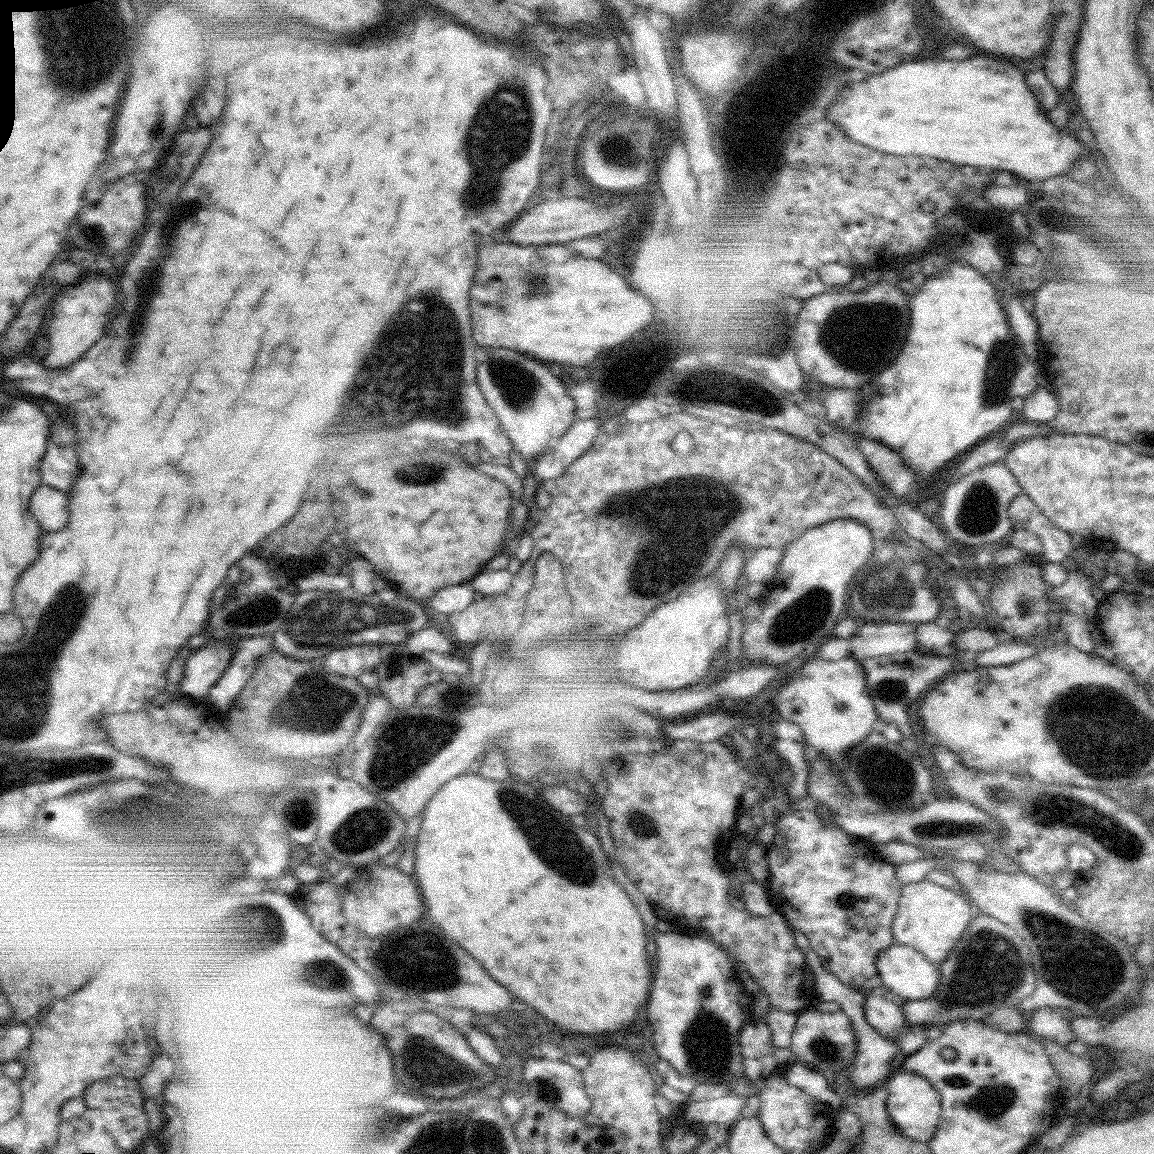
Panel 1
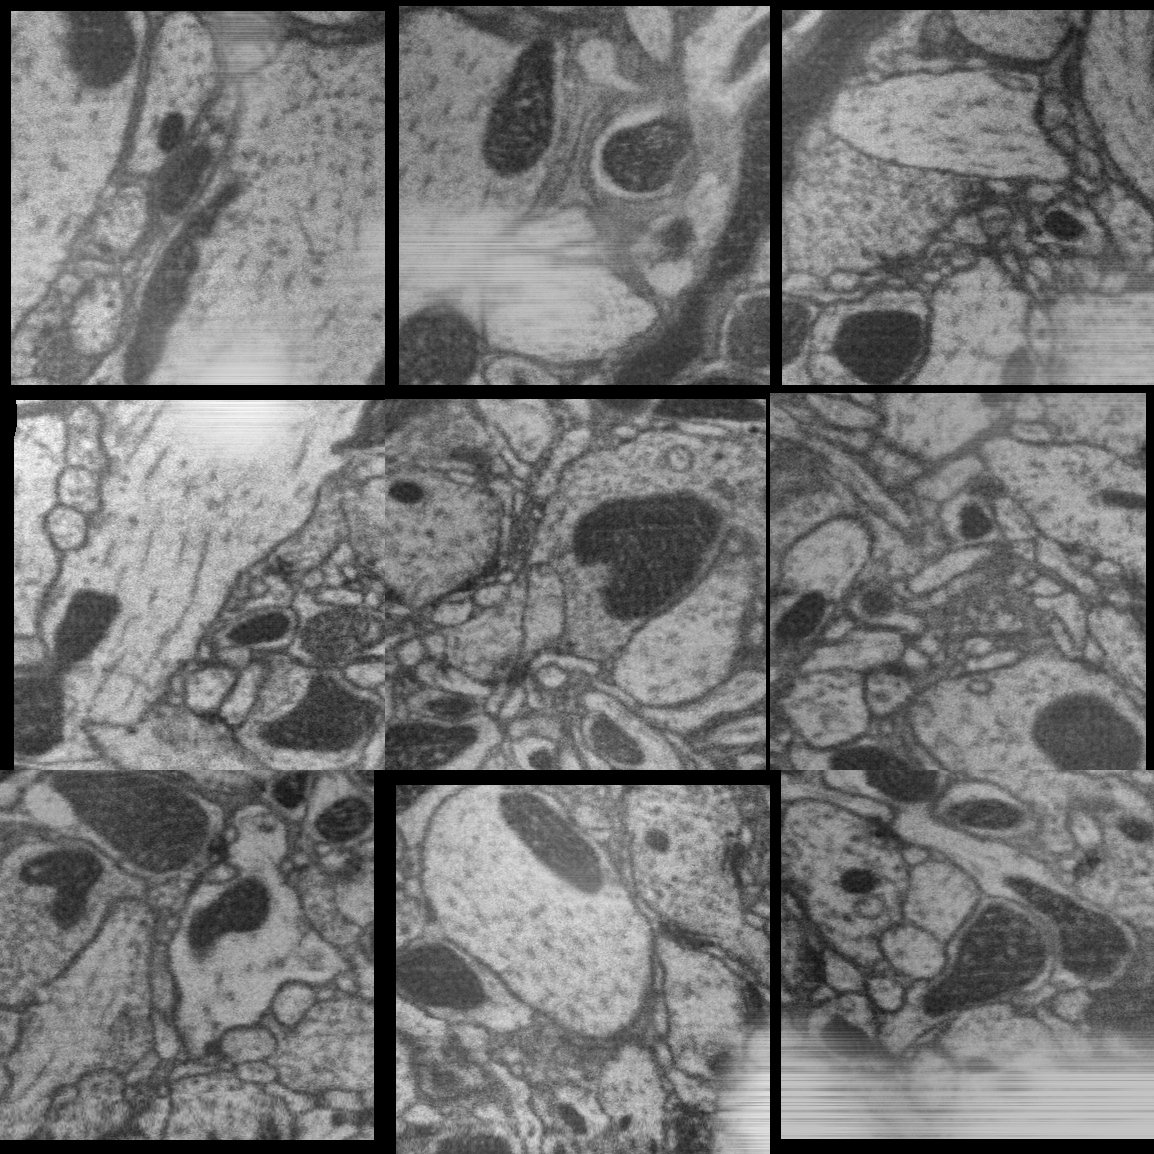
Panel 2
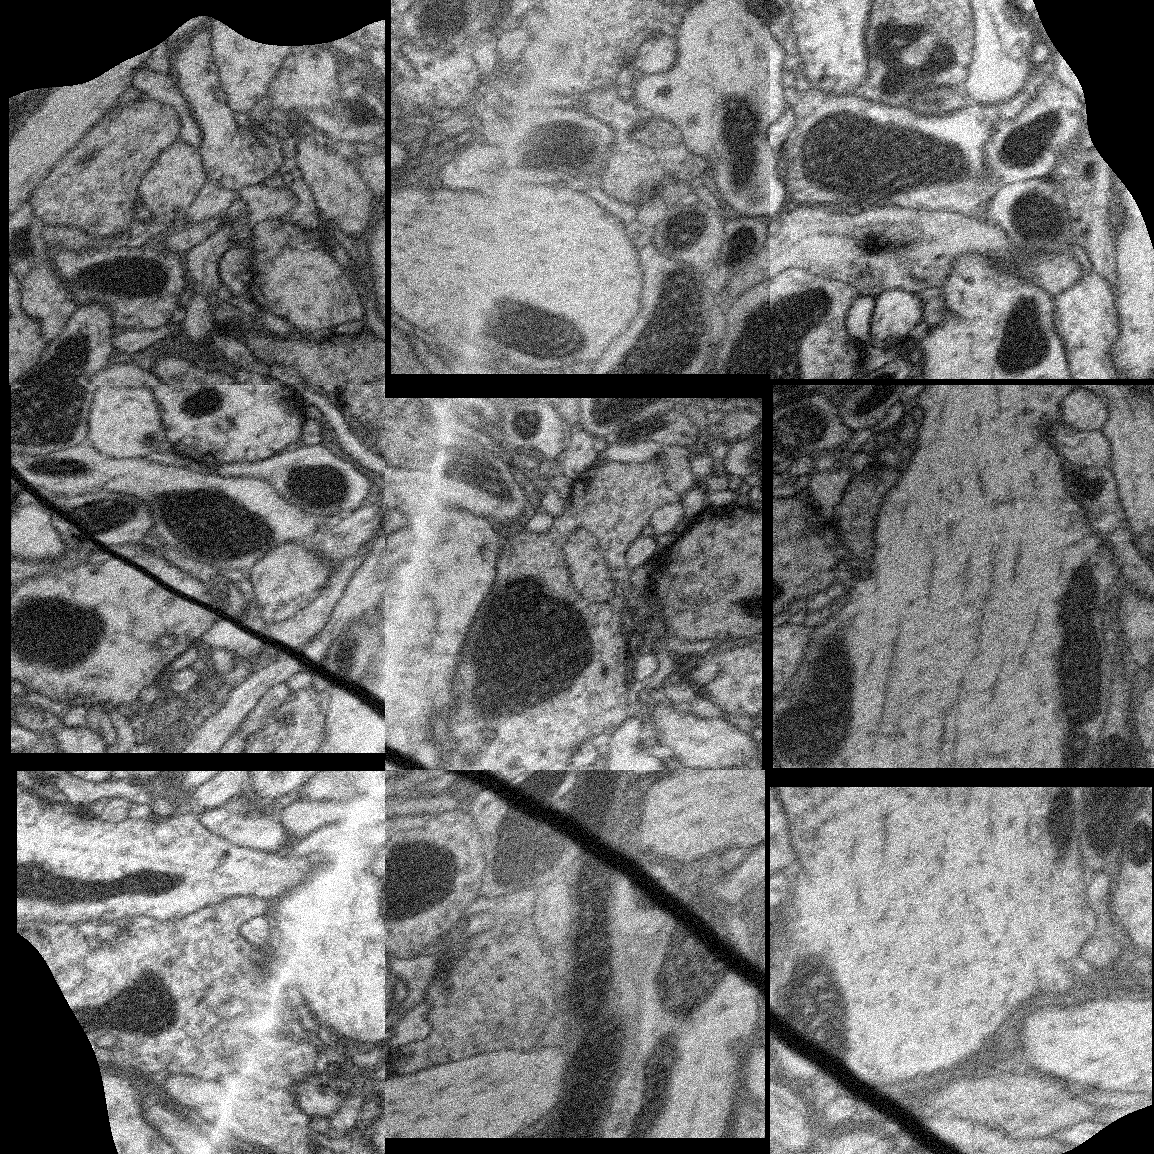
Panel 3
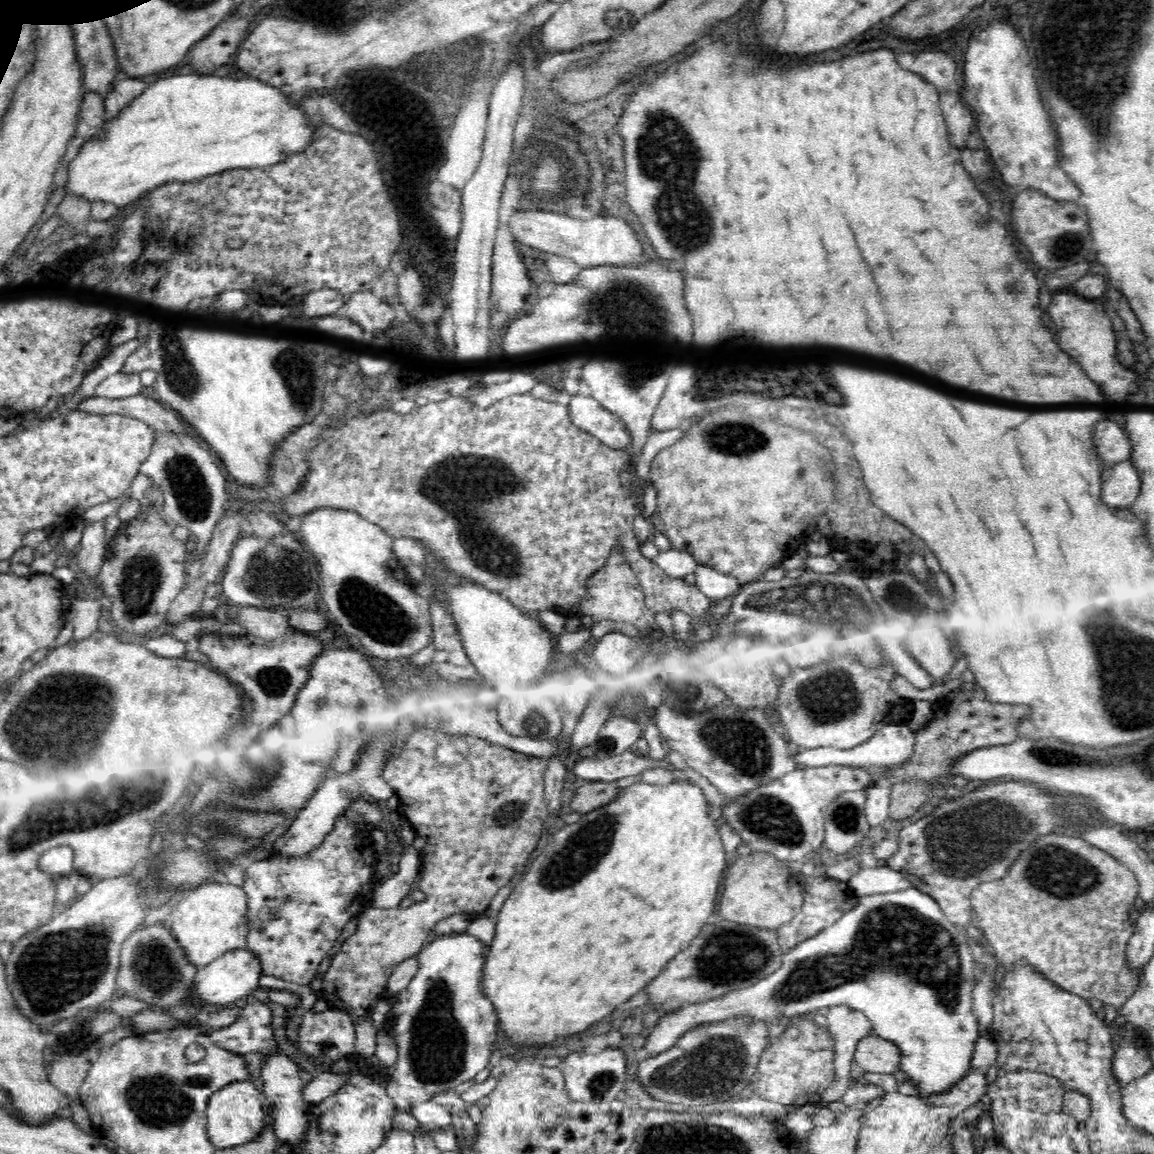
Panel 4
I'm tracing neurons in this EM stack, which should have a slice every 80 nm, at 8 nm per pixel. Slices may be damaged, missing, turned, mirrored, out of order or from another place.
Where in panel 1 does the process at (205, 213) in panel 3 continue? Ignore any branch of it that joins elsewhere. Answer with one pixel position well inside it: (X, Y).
(726, 1110)

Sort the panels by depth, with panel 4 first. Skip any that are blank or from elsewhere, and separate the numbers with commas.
4, 1, 2, 3

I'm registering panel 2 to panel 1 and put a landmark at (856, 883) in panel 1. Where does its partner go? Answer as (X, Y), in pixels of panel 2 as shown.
(867, 868)

